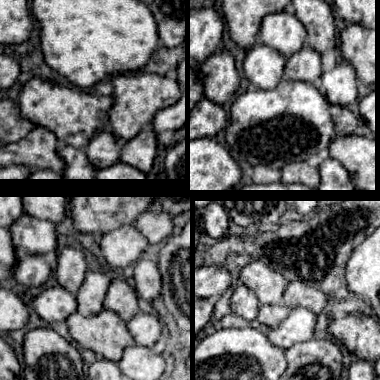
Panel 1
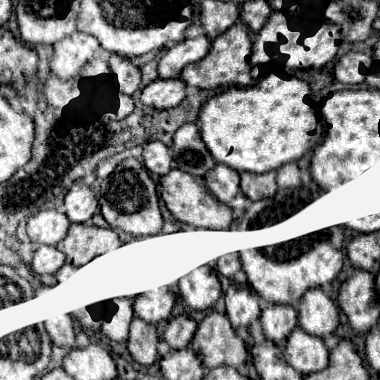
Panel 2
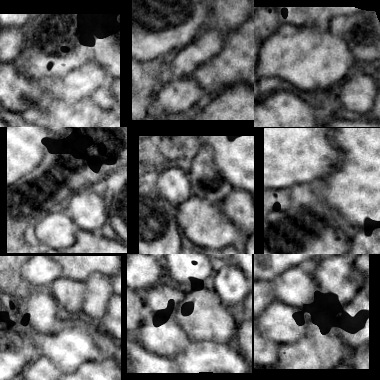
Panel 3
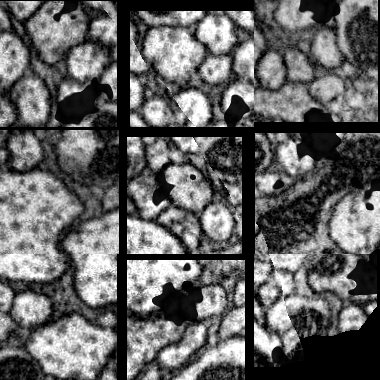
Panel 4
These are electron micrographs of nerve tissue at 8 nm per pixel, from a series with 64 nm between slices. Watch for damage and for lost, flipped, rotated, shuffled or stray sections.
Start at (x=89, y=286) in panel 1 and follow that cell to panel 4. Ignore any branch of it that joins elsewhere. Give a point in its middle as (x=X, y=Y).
(x=270, y=71)

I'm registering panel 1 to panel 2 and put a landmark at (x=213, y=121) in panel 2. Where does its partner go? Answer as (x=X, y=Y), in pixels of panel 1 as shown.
(x=149, y=42)

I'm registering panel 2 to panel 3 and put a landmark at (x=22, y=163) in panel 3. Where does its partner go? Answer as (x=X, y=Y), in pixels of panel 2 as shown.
(x=15, y=161)

